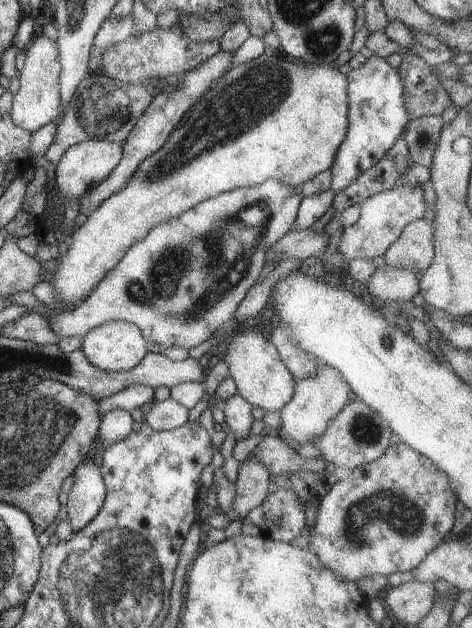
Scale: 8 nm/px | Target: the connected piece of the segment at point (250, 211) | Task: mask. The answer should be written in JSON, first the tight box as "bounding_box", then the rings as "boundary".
{"bounding_box":[48,179,300,353],"boundary":[[[275,179],[254,187],[241,187],[208,198],[169,222],[156,226],[103,277],[85,301],[73,309],[52,316],[48,326],[58,337],[83,338],[92,328],[107,321],[127,321],[140,328],[148,344],[176,347],[182,353],[212,337],[225,322],[234,318],[237,306],[261,276],[267,249],[295,227],[300,188],[291,188]]]}

